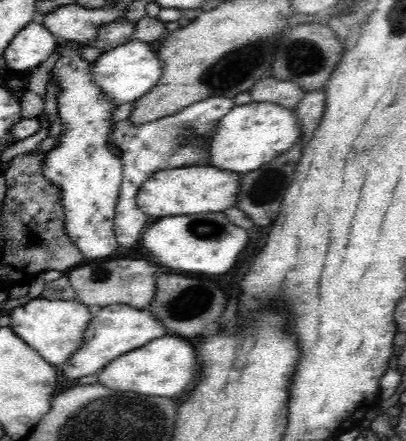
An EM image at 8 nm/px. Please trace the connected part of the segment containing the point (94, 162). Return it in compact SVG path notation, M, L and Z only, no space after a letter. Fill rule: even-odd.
M117 17L117 19L111 19L109 23L103 23L101 27L99 27L99 31L97 31L97 35L92 41L89 41L87 44L79 44L78 42L69 42L69 41L57 41L57 45L55 47L55 51L53 54L58 54L59 58L53 65L53 69L48 73L49 79L47 81L47 85L53 84L57 91L55 91L55 98L57 98L57 108L59 111L59 119L61 125L63 126L63 130L61 131L61 135L58 137L57 145L53 147L49 152L45 153L43 157L43 161L41 161L41 173L48 180L48 183L53 184L53 186L57 186L59 188L59 205L63 208L63 233L67 235L67 237L79 248L79 251L85 255L85 257L89 257L89 259L99 259L99 257L107 257L107 255L111 255L111 253L115 253L117 251L117 242L115 242L115 232L113 232L113 219L115 217L115 201L117 199L117 193L119 191L119 187L122 181L122 160L121 157L115 156L115 154L111 153L109 148L113 145L111 141L112 133L114 132L115 121L113 121L112 116L118 107L115 104L113 99L110 99L109 95L106 95L105 91L102 91L98 86L98 83L95 82L95 64L97 63L97 59L94 61L87 61L83 57L80 56L82 50L84 48L98 48L101 50L101 55L107 55L109 51L115 50L117 47L121 47L125 45L125 43L129 43L133 41L133 34L136 30L136 24L131 23L129 21L121 20Z

